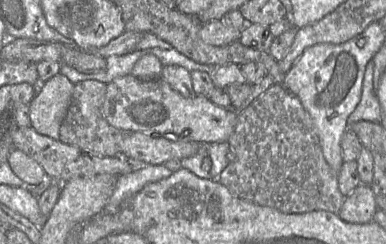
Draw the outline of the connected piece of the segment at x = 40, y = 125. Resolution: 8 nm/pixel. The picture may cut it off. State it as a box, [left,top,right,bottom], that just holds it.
[29,73,74,139]

